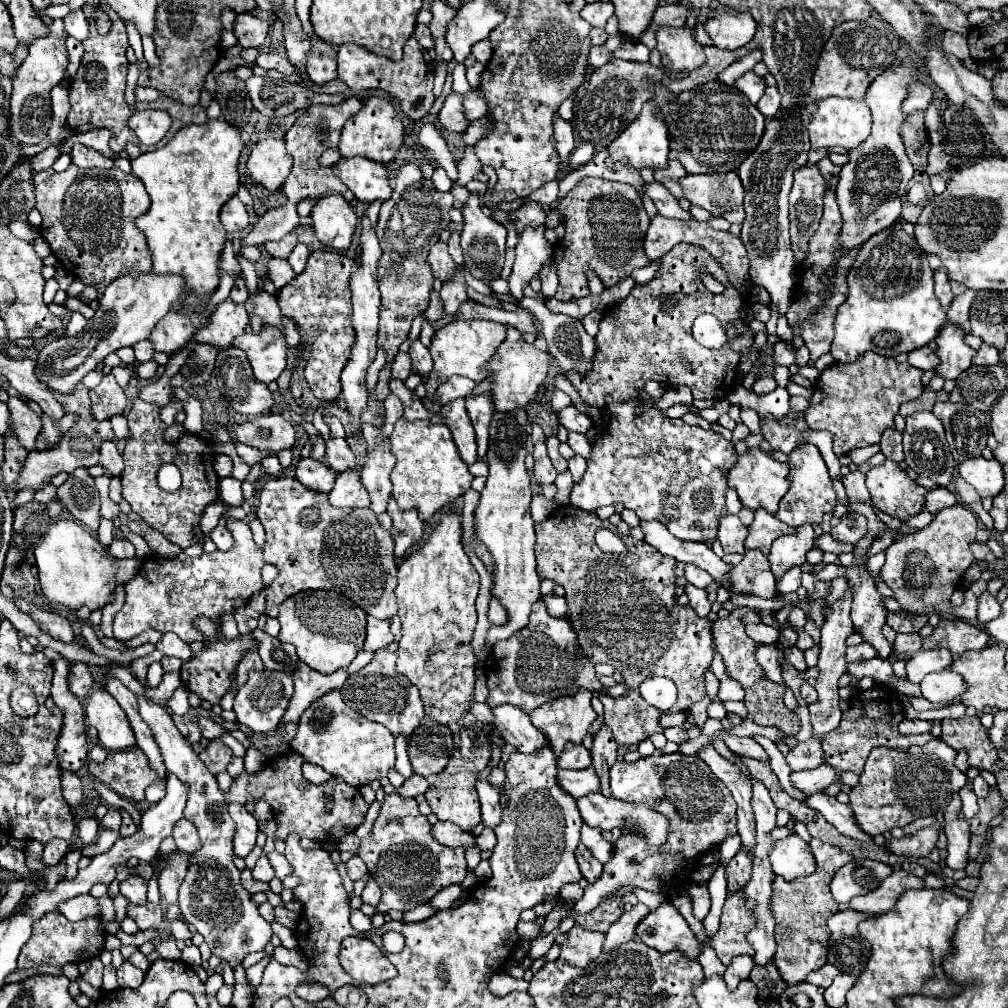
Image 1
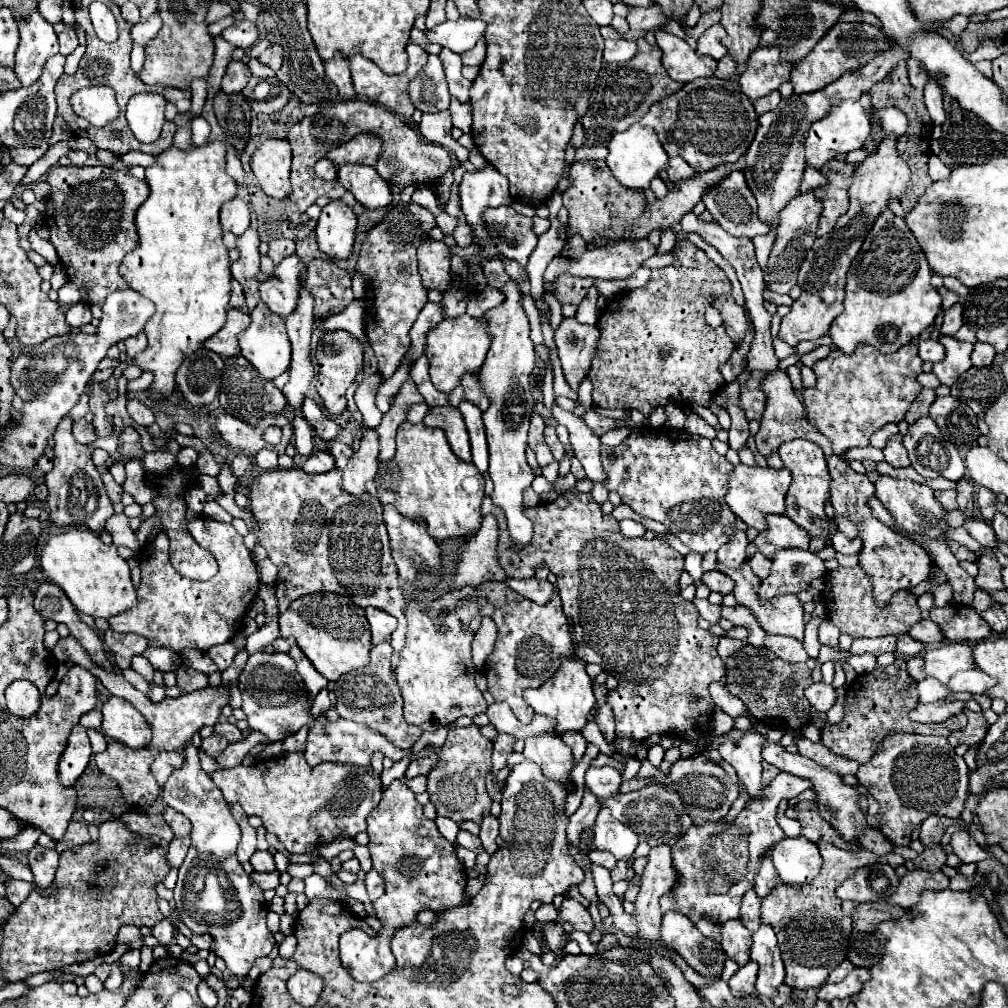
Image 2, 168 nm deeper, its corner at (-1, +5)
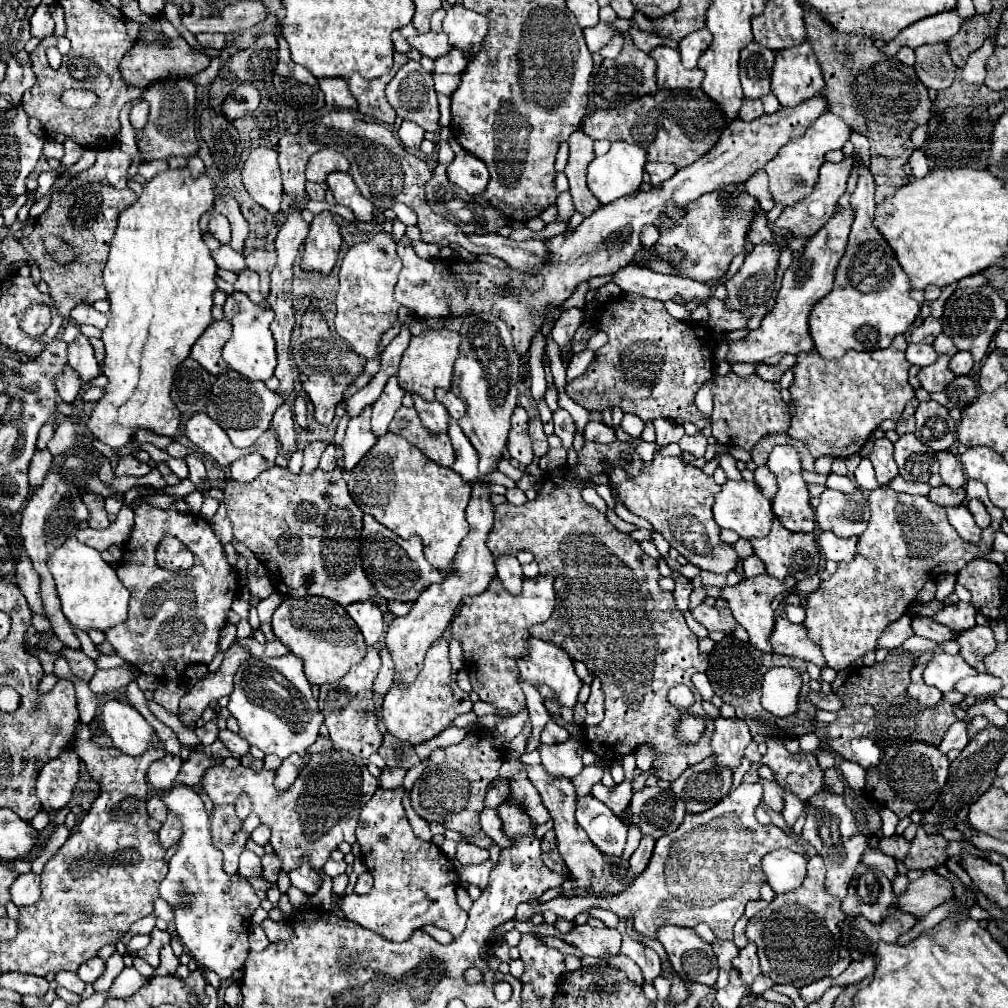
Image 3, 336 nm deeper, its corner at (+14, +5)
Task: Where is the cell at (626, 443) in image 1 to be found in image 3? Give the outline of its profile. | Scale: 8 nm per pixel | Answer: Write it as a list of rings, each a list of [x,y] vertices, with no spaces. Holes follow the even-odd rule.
[[[655,454],[649,464],[643,464],[639,476],[631,476],[619,466],[605,464],[607,478],[613,486],[617,500],[639,518],[649,520],[649,524],[661,532],[661,536],[675,548],[681,556],[687,558],[693,566],[711,572],[729,572],[735,568],[737,552],[731,544],[725,544],[719,536],[717,522],[713,520],[713,496],[719,492],[713,476],[707,476],[701,468],[681,462],[677,456]]]

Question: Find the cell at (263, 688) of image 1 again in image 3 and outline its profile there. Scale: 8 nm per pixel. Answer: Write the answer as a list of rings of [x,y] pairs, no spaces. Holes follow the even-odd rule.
[[[297,656],[281,658],[249,658],[235,674],[235,688],[229,696],[227,710],[239,722],[239,734],[265,754],[275,754],[285,760],[289,754],[305,754],[305,748],[319,736],[323,714],[311,694],[311,684],[303,674],[303,664]]]

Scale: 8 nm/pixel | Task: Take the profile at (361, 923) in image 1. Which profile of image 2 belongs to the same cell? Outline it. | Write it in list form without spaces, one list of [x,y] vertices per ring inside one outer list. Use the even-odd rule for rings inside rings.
[[[394,780],[384,790],[380,804],[368,816],[368,830],[366,832],[370,836],[368,848],[370,848],[370,854],[372,854],[374,868],[386,880],[384,896],[380,896],[376,902],[372,902],[374,912],[376,912],[378,920],[382,922],[378,938],[390,940],[396,930],[400,930],[400,928],[404,928],[408,924],[414,924],[416,916],[422,910],[434,910],[436,914],[442,914],[444,910],[468,904],[468,898],[466,898],[466,880],[468,880],[468,876],[466,876],[466,870],[464,870],[462,862],[456,858],[454,846],[438,832],[436,824],[422,814],[422,806],[416,802],[414,792],[406,786],[404,780]]]

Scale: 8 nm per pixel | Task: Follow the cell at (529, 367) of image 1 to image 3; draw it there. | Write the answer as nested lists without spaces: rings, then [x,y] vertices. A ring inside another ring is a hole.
[[[437,388],[437,400],[447,408],[447,412],[449,412],[449,416],[451,418],[461,418],[461,416],[465,416],[465,404],[451,392],[451,390],[443,390],[443,388]]]

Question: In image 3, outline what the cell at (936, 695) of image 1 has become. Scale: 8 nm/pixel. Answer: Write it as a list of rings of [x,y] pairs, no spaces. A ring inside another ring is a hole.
[[[975,674],[975,676],[967,676],[963,680],[959,680],[955,684],[955,690],[965,694],[965,696],[975,696],[975,698],[983,698],[983,696],[993,696],[997,690],[1001,688],[1001,680],[993,678],[991,674]]]

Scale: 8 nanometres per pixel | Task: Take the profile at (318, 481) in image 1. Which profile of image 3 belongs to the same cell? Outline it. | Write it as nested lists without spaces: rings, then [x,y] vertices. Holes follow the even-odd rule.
[[[311,442],[303,450],[303,468],[301,468],[303,474],[311,474],[319,466],[319,458],[321,458],[321,452],[325,450],[325,446],[327,446],[325,442]]]

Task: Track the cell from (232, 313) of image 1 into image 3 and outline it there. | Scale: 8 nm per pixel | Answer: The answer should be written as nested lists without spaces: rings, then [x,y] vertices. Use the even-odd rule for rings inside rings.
[[[227,320],[213,322],[193,344],[191,358],[197,360],[209,374],[221,374],[227,368],[227,362],[221,358],[221,350],[229,338],[231,326]]]

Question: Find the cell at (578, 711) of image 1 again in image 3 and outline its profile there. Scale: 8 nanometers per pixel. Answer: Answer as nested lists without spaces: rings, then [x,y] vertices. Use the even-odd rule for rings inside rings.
[[[529,638],[529,656],[525,660],[521,658],[517,662],[517,668],[519,668],[519,678],[525,680],[527,684],[531,684],[535,688],[539,684],[545,684],[545,686],[549,686],[555,692],[553,700],[545,700],[545,708],[549,710],[551,718],[559,718],[561,716],[561,708],[575,708],[577,696],[579,696],[579,690],[581,690],[581,680],[575,674],[573,660],[565,654],[565,650],[557,648],[551,642]]]

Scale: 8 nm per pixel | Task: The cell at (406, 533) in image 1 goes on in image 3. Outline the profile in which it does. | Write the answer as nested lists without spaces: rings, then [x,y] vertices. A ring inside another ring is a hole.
[[[371,514],[363,516],[363,532],[361,532],[361,558],[365,564],[365,570],[369,576],[373,576],[377,584],[377,592],[387,600],[417,600],[417,596],[435,582],[441,582],[441,572],[431,566],[423,556],[423,544],[421,538],[411,536],[409,540],[403,540],[395,532],[389,532],[383,524],[379,524]]]

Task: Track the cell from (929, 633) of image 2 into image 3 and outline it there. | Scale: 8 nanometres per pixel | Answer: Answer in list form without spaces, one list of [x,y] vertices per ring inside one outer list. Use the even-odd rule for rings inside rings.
[[[915,616],[913,622],[911,622],[911,628],[913,628],[913,632],[915,632],[917,636],[929,638],[929,640],[933,640],[933,642],[937,642],[937,644],[955,638],[955,634],[949,632],[949,628],[937,624],[937,622],[931,620],[931,618],[923,618],[923,616]]]

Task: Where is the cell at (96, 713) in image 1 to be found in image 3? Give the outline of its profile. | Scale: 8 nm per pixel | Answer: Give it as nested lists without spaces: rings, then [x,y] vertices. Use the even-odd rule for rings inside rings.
[[[109,700],[101,708],[101,726],[111,736],[113,746],[123,754],[137,756],[147,750],[147,744],[153,740],[153,730],[147,720],[131,706],[117,700]]]

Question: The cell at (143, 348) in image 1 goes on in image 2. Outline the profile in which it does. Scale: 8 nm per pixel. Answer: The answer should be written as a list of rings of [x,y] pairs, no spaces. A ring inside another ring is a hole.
[[[138,332],[136,336],[126,338],[126,340],[124,340],[124,344],[126,344],[126,352],[128,352],[128,356],[132,358],[132,356],[136,356],[140,350],[144,350],[144,348],[146,348],[146,336],[144,336],[142,332]]]

